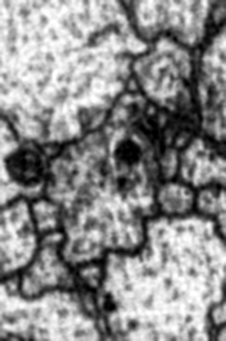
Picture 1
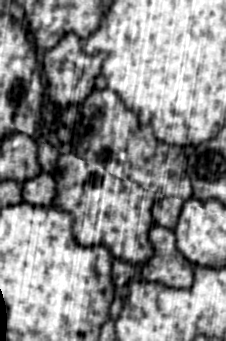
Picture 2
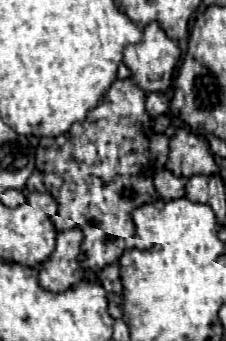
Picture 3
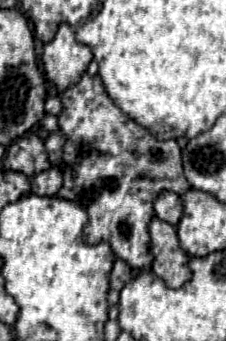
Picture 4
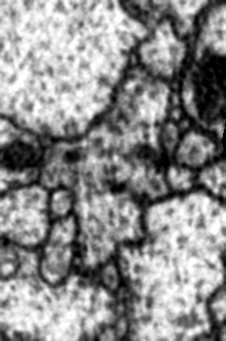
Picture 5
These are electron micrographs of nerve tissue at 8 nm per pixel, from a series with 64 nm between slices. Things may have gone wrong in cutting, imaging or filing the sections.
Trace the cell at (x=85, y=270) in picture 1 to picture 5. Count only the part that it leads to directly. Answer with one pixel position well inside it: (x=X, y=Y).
(x=109, y=274)

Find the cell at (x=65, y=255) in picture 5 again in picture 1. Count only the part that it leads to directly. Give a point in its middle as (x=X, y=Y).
(x=48, y=271)

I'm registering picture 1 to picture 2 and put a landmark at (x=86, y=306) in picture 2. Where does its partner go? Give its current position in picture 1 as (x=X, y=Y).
(x=130, y=309)

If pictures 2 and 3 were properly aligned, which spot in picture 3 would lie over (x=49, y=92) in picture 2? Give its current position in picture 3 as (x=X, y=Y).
(x=175, y=86)

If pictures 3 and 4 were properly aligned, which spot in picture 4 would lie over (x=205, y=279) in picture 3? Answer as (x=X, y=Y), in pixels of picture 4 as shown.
(x=31, y=277)

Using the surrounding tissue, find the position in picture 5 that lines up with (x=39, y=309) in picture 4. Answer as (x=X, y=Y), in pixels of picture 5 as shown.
(x=190, y=308)

